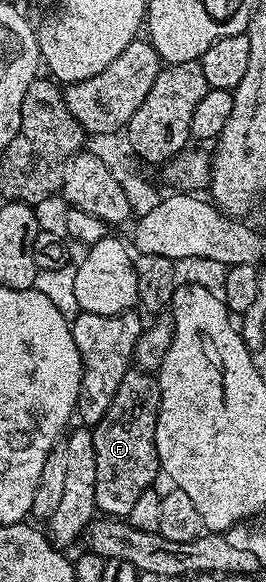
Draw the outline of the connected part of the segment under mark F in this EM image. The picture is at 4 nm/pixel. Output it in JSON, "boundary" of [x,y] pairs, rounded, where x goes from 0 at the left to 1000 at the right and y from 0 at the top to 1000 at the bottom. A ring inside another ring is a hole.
{"boundary":[[[492,634],[466,641],[466,655],[451,655],[451,668],[436,668],[421,696],[406,696],[406,710],[391,710],[383,722],[346,735],[361,765],[361,868],[387,887],[481,888],[526,847],[583,835],[579,821],[598,821],[602,816],[586,778],[586,723],[602,710],[605,687],[609,670],[590,649],[560,637]]]}

